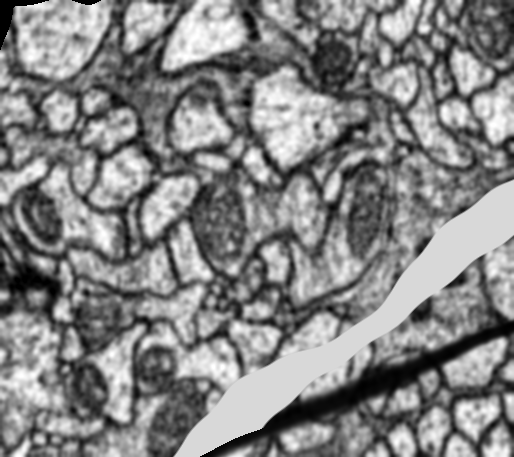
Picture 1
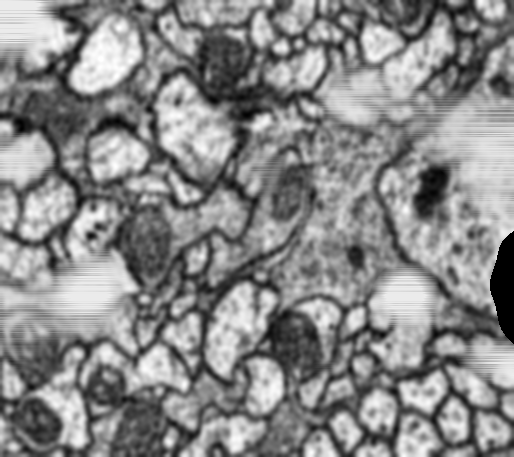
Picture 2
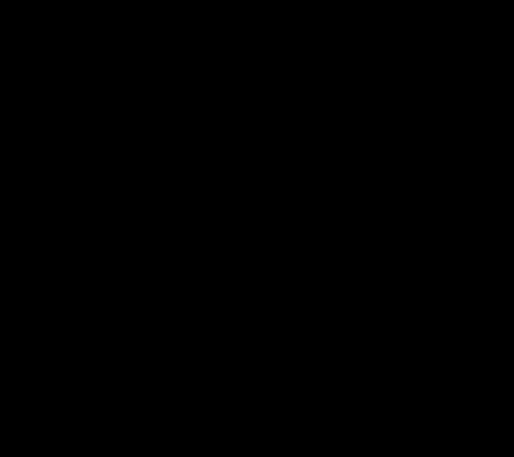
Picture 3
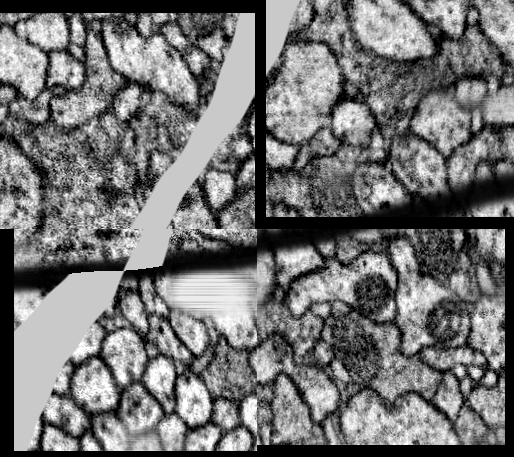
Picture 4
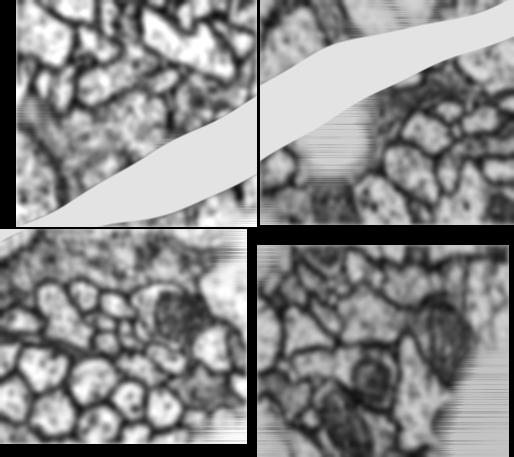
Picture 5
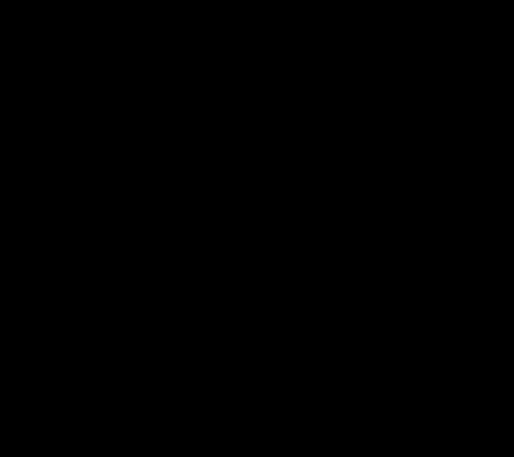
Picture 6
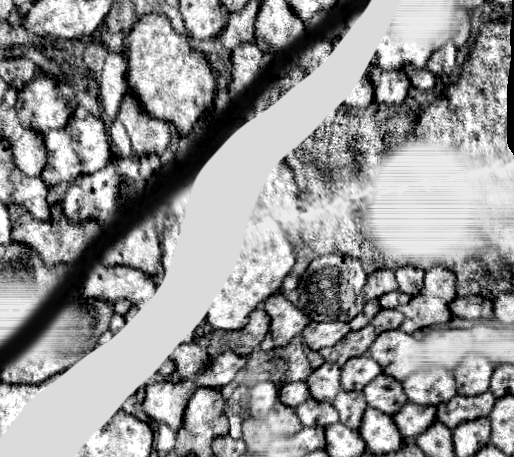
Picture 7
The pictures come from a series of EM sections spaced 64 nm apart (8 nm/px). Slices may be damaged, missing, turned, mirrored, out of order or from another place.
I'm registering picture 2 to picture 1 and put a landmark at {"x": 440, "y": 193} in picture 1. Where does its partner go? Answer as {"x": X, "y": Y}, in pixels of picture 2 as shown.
{"x": 355, "y": 150}

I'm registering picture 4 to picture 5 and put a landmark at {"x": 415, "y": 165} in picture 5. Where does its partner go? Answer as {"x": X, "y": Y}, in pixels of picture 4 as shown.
{"x": 424, "y": 170}

